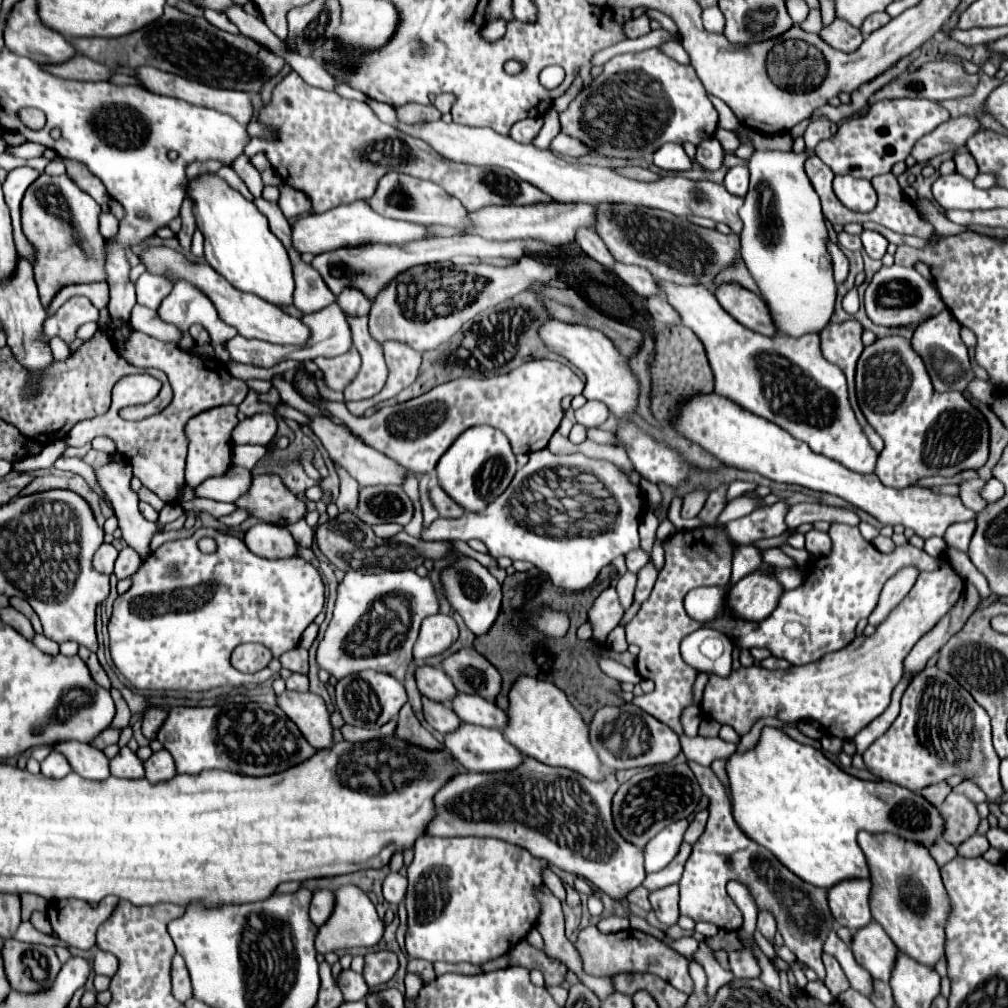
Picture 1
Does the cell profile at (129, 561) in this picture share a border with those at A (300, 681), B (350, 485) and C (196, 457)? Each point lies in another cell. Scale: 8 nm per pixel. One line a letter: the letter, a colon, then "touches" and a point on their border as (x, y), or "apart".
A: apart
B: apart
C: apart

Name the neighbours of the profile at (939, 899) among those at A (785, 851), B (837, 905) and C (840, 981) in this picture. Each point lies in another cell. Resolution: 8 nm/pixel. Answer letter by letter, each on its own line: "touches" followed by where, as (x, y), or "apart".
A: touches (881, 834)
B: touches (869, 900)
C: apart

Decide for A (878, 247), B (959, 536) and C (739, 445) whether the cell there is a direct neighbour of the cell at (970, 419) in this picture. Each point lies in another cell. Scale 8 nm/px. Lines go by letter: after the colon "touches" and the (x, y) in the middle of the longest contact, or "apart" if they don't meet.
A: apart
B: apart
C: touches (890, 486)

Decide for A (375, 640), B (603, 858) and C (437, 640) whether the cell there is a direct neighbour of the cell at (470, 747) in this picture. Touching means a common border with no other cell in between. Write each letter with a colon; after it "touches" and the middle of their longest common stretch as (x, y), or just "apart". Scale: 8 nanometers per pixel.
A: apart
B: touches (496, 772)
C: apart

